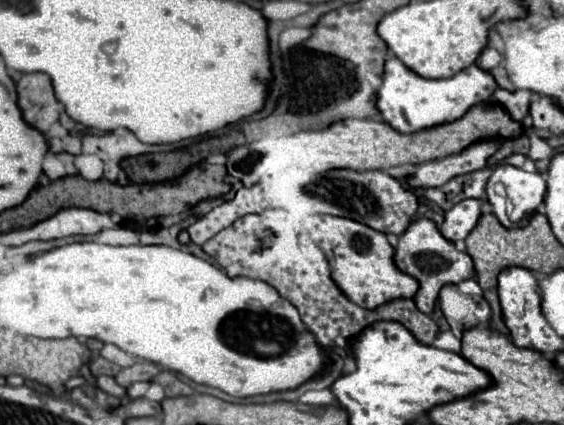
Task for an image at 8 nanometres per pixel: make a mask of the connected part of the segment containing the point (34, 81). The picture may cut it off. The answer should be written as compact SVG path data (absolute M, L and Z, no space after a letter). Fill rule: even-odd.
M44 72L22 74L18 80L18 104L24 112L24 120L40 132L48 132L60 114L60 102L54 94L52 80Z

